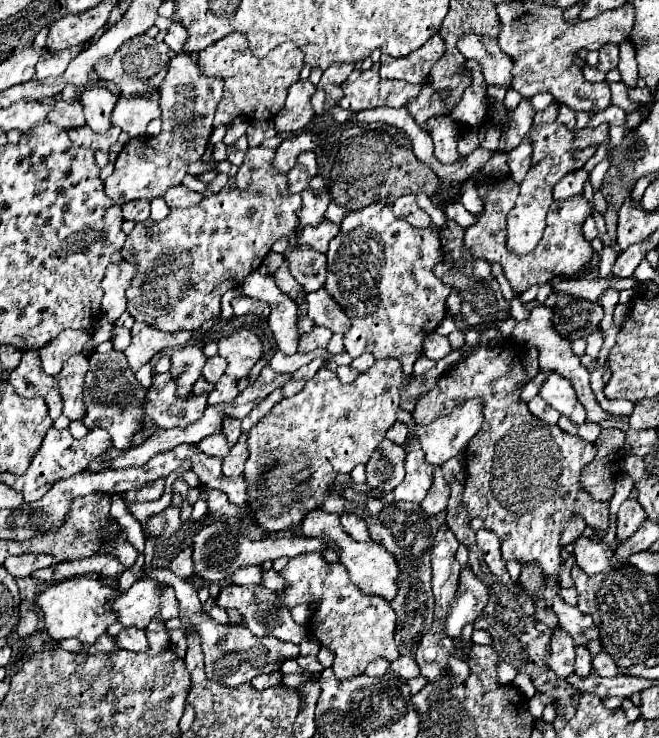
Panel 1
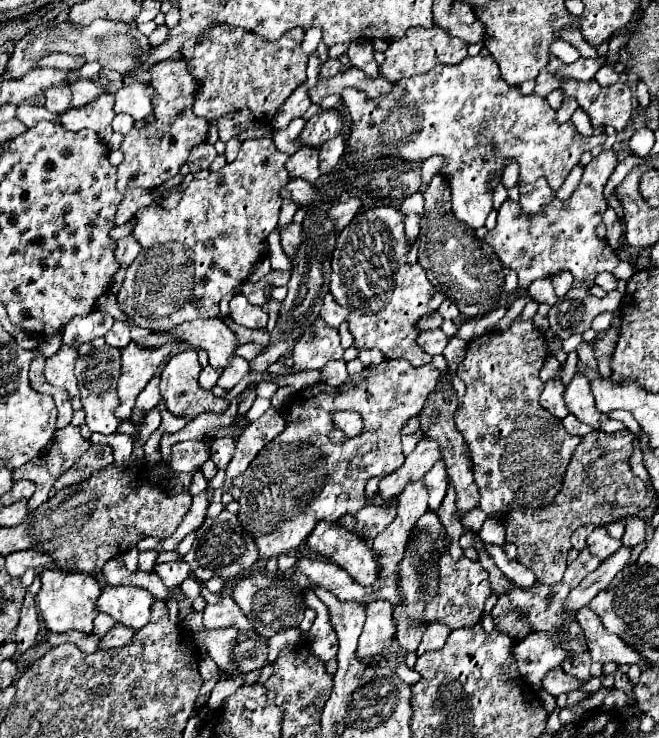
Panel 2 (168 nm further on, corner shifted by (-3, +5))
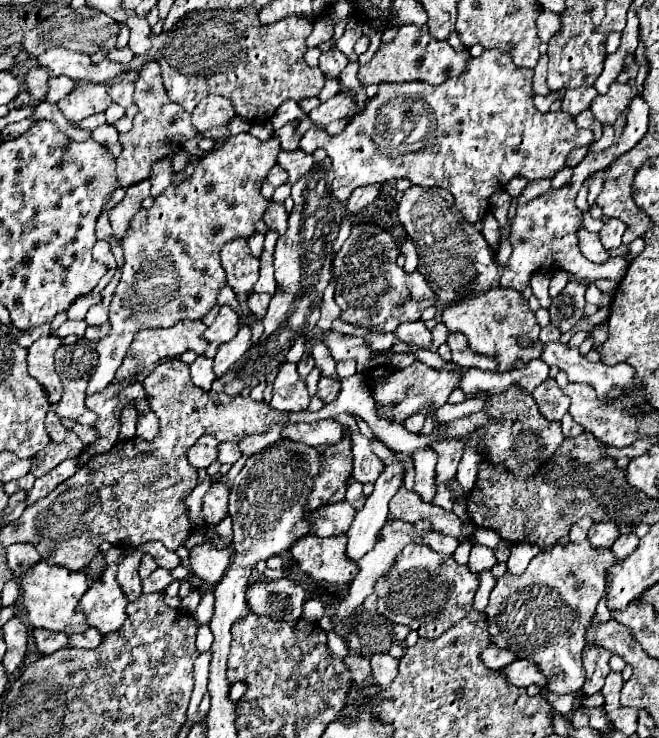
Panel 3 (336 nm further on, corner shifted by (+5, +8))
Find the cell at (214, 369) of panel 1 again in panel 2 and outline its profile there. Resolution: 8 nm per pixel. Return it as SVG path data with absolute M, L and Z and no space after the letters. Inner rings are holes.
M208 364L208 366L202 368L202 372L200 372L200 386L206 388L206 390L210 390L210 388L216 384L218 376L220 376L220 368L212 368L212 366Z

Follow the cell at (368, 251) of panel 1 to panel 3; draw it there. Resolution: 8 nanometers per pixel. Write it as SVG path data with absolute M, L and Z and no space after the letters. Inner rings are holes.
M368 223L352 227L350 237L344 241L332 265L336 273L336 303L342 309L342 321L386 333L394 331L402 321L418 321L422 311L434 305L436 295L424 275L418 271L412 275L404 273L404 269L396 265L396 259L398 247L388 231Z

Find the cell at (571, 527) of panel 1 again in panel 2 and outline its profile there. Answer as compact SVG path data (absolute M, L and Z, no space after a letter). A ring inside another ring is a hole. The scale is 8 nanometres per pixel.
M590 524L582 526L580 530L576 530L576 532L572 534L572 548L582 550L582 548L586 546L586 536L588 536L592 530L594 530L594 526L590 526Z

